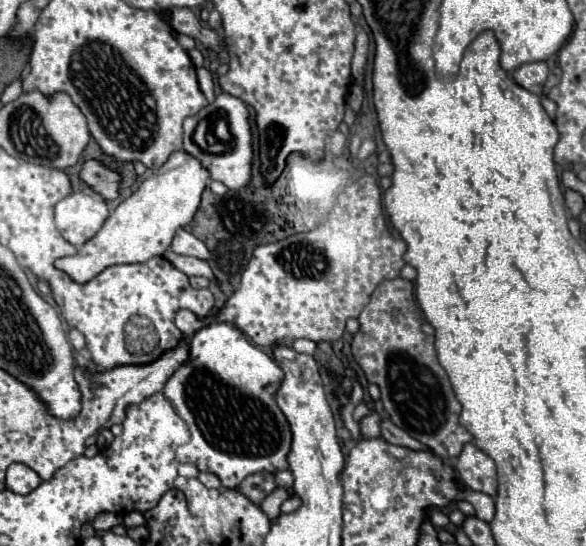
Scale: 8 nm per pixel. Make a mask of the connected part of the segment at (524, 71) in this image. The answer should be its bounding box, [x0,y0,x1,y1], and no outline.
[512,62,548,94]

